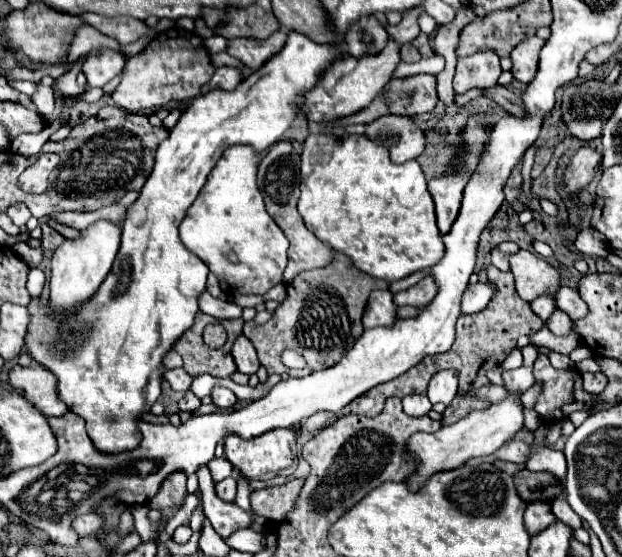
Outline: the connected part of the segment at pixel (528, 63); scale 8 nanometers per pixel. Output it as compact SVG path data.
M537 36L525 38L523 42L519 42L513 52L511 52L511 62L513 62L513 76L523 82L529 84L537 72L537 60L539 60L539 50L543 46L543 40Z

